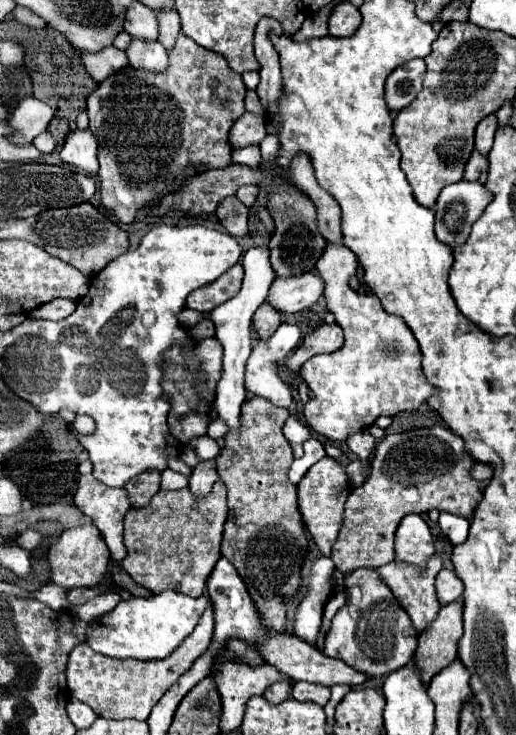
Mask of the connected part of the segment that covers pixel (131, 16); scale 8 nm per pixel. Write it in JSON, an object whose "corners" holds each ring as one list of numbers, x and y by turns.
{"corners":[[133,1,133,5,127,11,125,17,125,31,143,41,157,41,159,39,159,23,153,11,149,11,139,1]]}

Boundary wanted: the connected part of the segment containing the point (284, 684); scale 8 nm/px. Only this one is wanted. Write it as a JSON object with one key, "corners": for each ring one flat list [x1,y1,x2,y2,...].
{"corners":[[277,681,263,693,263,697,271,703,281,703,281,701,289,699,289,689,291,689,289,681]]}

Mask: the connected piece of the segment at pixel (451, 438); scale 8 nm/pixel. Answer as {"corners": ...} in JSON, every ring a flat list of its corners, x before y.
{"corners":[[435,425,431,431,419,429,419,441,417,431,383,437,371,459,371,475,345,501,343,525,331,551,335,567,349,575,359,567,385,565,395,559,395,529,409,513,437,509,471,519,483,497,481,483,471,477,473,465,475,461,465,451,463,439,441,425]]}

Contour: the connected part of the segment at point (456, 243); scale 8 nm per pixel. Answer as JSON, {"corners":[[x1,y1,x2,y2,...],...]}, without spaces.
{"corners":[[463,179,447,185,435,205,435,237,453,249,461,247,489,201,491,193,481,183]]}

